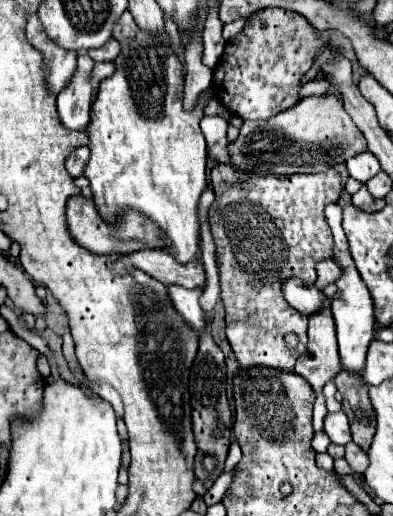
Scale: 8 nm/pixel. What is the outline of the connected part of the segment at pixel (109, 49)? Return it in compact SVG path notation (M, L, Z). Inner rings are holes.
M114 38L107 41L101 48L88 51L88 55L95 62L113 61L120 53L121 45Z

